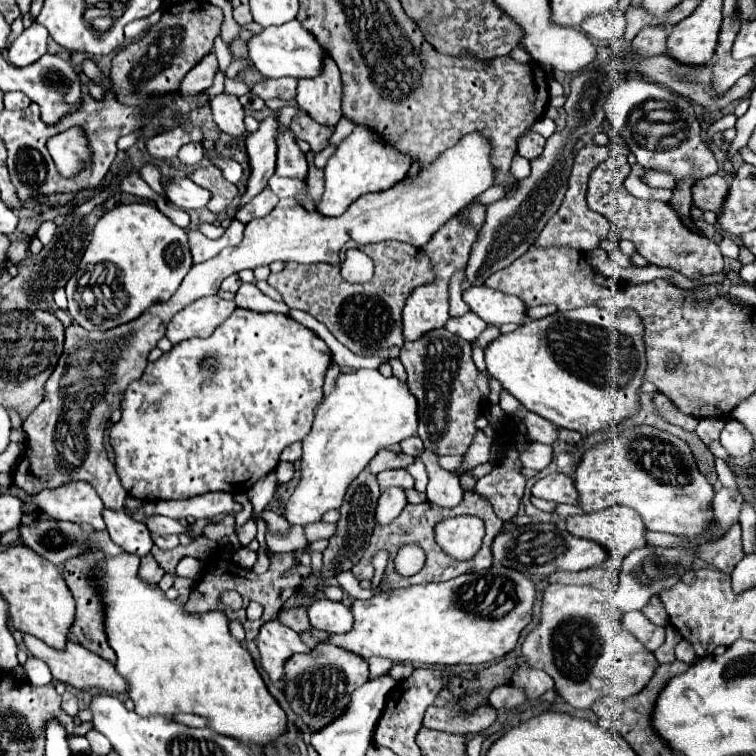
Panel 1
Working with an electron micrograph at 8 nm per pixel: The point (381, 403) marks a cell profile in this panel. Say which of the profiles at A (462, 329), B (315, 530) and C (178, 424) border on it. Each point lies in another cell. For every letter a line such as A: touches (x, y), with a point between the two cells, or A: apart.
A: apart
B: touches (311, 523)
C: touches (313, 418)

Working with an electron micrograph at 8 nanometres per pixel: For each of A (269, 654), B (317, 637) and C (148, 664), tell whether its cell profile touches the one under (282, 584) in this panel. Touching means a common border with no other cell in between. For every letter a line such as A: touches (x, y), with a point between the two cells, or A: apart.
A: touches (263, 625)
B: apart
C: touches (206, 610)

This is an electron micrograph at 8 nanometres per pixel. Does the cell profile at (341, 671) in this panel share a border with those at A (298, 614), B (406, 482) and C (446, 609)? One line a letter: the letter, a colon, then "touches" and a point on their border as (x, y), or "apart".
A: apart
B: apart
C: touches (348, 650)

